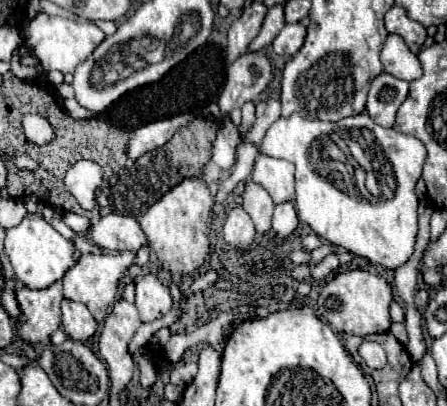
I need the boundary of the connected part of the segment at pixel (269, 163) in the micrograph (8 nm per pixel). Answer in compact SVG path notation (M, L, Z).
M259 155L255 159L255 167L251 179L257 181L273 199L275 205L293 201L295 197L295 169L293 163L283 159L273 159L267 155Z

